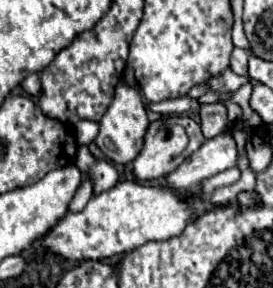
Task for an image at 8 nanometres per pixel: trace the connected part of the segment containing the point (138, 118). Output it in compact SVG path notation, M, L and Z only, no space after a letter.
M120 82L116 86L116 94L114 94L110 108L106 110L106 114L100 120L100 134L96 136L98 148L116 164L128 164L128 162L132 162L132 158L136 158L136 154L140 154L140 150L144 146L146 130L148 130L148 118L146 118L146 108L144 108L140 92L136 88L126 86L124 82Z

